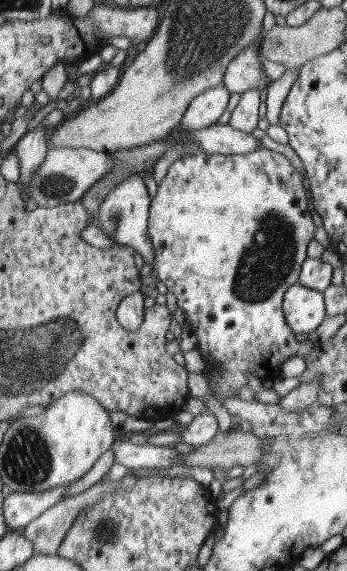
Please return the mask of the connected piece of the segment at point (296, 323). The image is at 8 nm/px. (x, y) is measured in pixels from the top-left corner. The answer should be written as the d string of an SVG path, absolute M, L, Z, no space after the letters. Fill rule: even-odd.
M297 283L284 293L282 310L294 334L308 334L324 320L325 298L323 293Z

